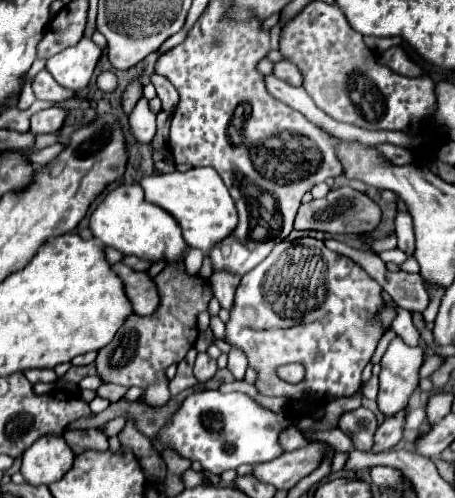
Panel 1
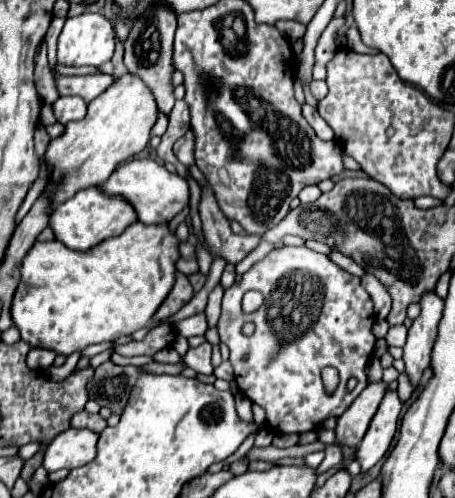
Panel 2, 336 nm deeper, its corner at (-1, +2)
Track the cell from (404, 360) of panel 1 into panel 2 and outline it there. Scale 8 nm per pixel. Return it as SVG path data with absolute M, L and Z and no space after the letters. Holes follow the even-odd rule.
M387 392L377 414L371 420L371 426L357 448L357 460L361 464L361 472L369 472L389 450L393 436L397 432L397 420L401 414L401 402L397 392Z

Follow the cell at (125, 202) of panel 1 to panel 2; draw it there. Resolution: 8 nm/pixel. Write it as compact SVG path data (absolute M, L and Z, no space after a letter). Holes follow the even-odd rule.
M93 186L93 188L79 190L73 198L59 204L51 214L49 226L51 226L53 234L55 234L55 238L59 242L63 242L67 248L85 252L91 246L95 246L95 244L111 238L111 236L121 234L135 220L137 220L135 210L123 198L105 196L103 192L99 192L99 188Z

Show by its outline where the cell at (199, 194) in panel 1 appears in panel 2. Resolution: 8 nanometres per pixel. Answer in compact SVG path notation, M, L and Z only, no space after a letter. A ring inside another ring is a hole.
M135 158L117 166L111 178L97 188L103 190L103 194L107 196L121 196L123 200L127 200L137 212L137 218L143 220L145 224L167 222L189 204L189 186L185 178L167 172L165 166L149 158Z

